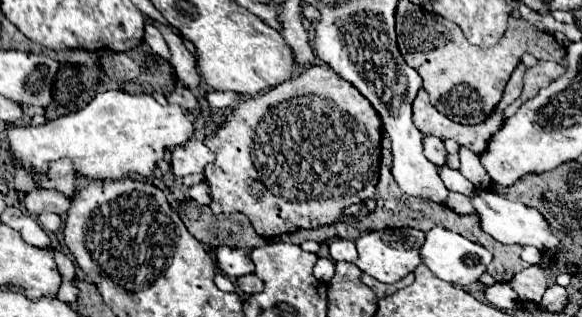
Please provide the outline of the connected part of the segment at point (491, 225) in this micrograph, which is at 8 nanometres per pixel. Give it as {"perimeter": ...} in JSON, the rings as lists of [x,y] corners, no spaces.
{"perimeter":[[[477,189],[469,199],[471,199],[471,205],[475,207],[475,213],[479,215],[481,229],[485,233],[489,233],[493,239],[497,239],[499,243],[505,243],[505,245],[511,245],[511,243],[533,245],[541,251],[553,249],[553,247],[559,245],[557,237],[549,229],[549,223],[543,219],[543,215],[537,209],[531,209],[523,203],[509,201],[509,199],[493,193],[493,191],[487,191],[487,189]]]}

